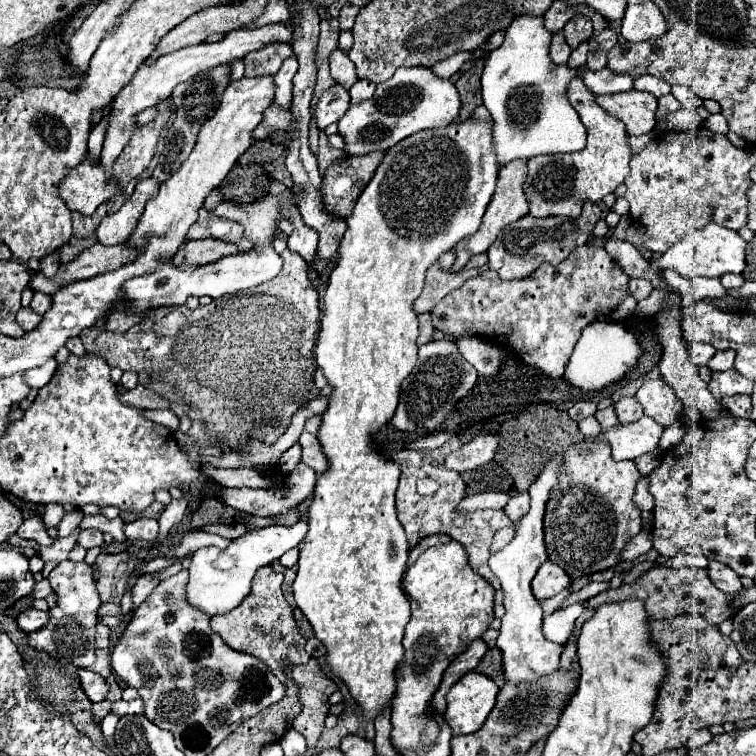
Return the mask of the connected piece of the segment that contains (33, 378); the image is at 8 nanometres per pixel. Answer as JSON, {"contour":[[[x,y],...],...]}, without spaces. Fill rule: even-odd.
{"contour":[[[50,358],[42,366],[24,372],[24,378],[26,378],[26,382],[28,382],[30,388],[42,388],[42,386],[46,386],[50,382],[54,370],[56,370],[56,360]]]}

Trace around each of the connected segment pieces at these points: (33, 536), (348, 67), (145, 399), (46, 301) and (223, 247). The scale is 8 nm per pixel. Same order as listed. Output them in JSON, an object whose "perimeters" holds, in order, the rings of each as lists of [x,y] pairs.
{"perimeters":[[[[40,516],[24,520],[22,526],[18,528],[18,536],[26,538],[26,540],[34,540],[34,542],[38,542],[42,546],[50,546],[52,544],[52,538],[48,536],[48,532],[46,532],[44,522],[42,522]]],[[[336,48],[330,54],[330,72],[332,72],[334,82],[340,84],[340,86],[346,86],[346,90],[350,90],[358,82],[356,66],[352,64],[352,60],[340,48]]],[[[138,384],[134,390],[126,390],[120,400],[128,406],[138,406],[138,408],[144,408],[144,410],[154,410],[154,408],[170,408],[170,402],[160,396],[158,392],[150,390],[150,388],[144,388],[142,384]]],[[[34,292],[34,298],[32,298],[32,302],[30,302],[30,308],[32,308],[34,312],[46,314],[46,312],[50,310],[50,306],[52,306],[52,296],[46,296],[46,294],[42,294],[42,292]]],[[[206,238],[206,240],[188,240],[184,242],[176,256],[172,258],[174,266],[190,266],[190,264],[212,264],[222,256],[236,254],[238,248],[234,244]]]]}

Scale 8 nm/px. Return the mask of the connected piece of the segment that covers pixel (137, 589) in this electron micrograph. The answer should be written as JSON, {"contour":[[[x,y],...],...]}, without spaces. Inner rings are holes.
{"contour":[[[142,574],[142,576],[136,580],[136,584],[130,588],[130,592],[132,592],[132,612],[130,612],[130,614],[136,612],[136,608],[146,600],[146,596],[154,590],[154,586],[156,586],[158,582],[160,582],[160,580],[158,580],[154,574]]]}

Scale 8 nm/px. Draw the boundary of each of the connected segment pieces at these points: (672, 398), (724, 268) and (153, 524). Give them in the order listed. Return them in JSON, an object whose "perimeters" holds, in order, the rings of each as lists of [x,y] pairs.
{"perimeters":[[[[644,380],[636,398],[644,406],[644,414],[662,426],[672,426],[678,420],[680,410],[684,410],[682,400],[664,380]]],[[[712,222],[712,224],[696,230],[694,234],[688,234],[672,248],[668,248],[660,258],[656,258],[656,264],[660,268],[672,268],[680,276],[686,276],[686,278],[696,278],[696,276],[720,278],[722,274],[728,274],[728,272],[732,272],[732,274],[744,272],[744,268],[746,268],[744,248],[746,248],[746,242],[734,230],[722,228]]],[[[140,518],[130,524],[124,524],[124,534],[130,540],[156,540],[158,538],[158,522],[154,518]]]]}

